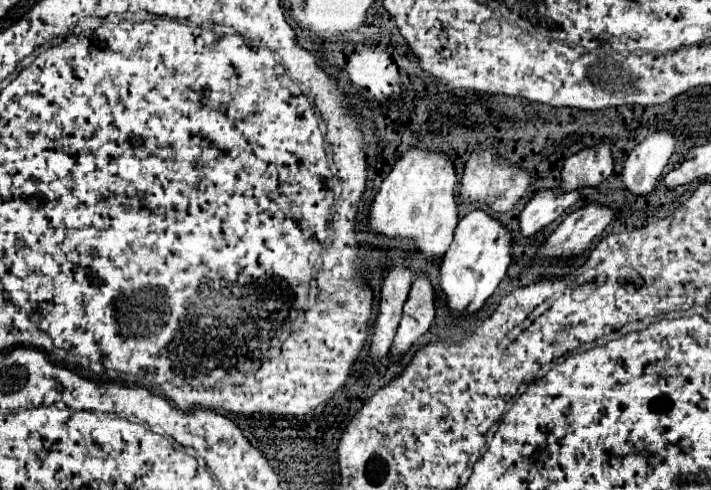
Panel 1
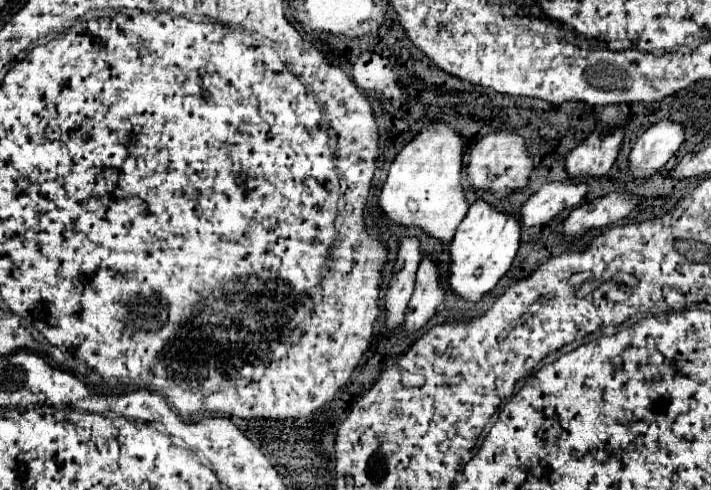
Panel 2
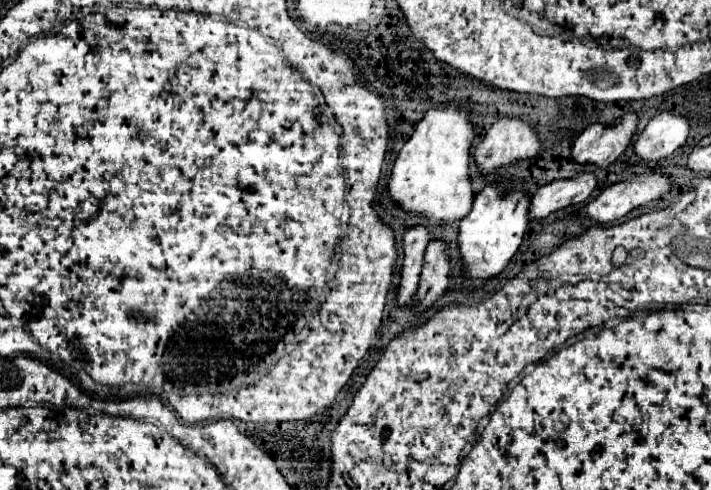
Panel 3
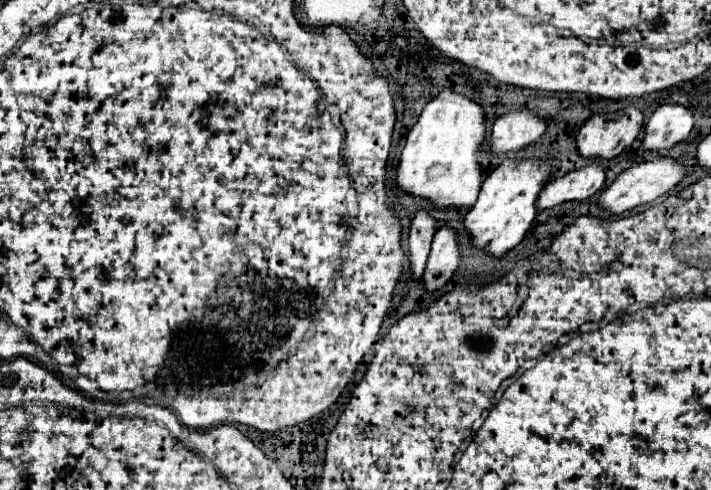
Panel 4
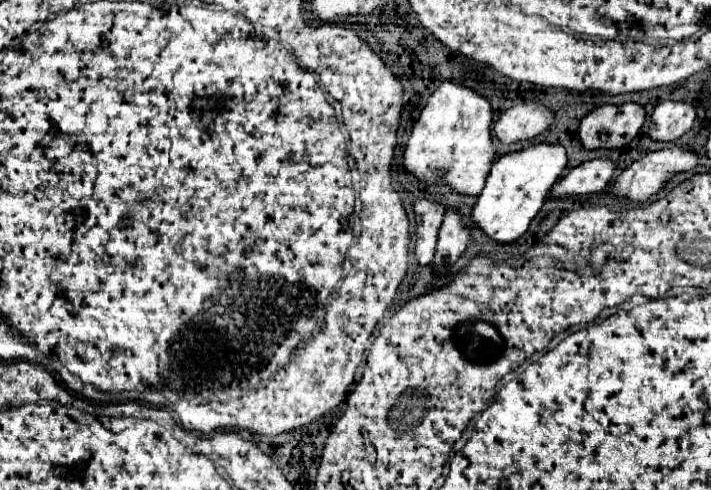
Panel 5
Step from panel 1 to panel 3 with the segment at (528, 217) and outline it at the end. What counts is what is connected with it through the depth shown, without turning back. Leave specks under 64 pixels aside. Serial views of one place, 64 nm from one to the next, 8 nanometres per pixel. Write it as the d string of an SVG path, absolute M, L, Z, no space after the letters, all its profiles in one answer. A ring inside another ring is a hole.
M582 172L576 178L554 180L538 188L530 202L530 218L546 218L550 212L566 208L570 204L582 204L598 188L598 176L594 172Z

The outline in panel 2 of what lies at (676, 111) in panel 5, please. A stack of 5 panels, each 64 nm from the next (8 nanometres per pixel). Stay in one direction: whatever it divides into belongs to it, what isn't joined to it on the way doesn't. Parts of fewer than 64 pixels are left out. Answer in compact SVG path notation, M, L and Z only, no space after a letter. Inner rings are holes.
M660 120L652 124L634 144L630 152L630 170L634 180L646 180L658 172L684 142L684 126L676 120Z

